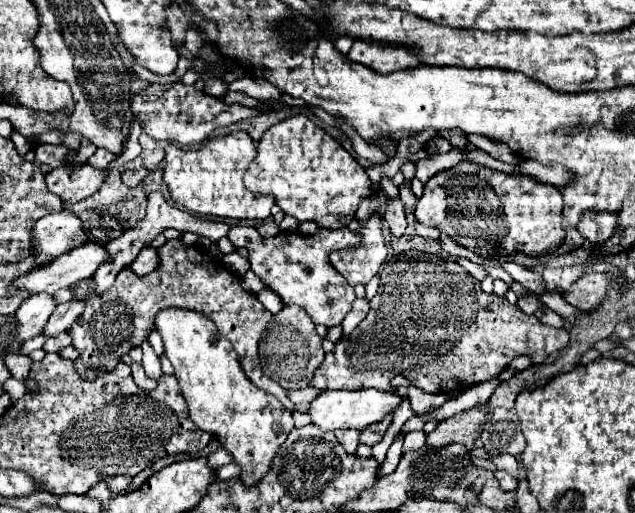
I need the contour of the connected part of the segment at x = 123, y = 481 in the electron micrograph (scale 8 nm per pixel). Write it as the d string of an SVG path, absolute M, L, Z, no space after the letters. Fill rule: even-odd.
M113 476L113 478L109 478L107 482L109 482L109 486L111 486L111 490L113 490L115 494L121 494L121 492L125 492L125 490L129 488L131 476Z

